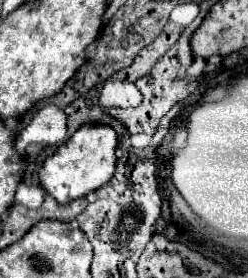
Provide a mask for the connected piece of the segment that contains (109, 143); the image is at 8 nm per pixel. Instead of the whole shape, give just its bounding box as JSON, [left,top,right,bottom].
[39,123,117,205]

